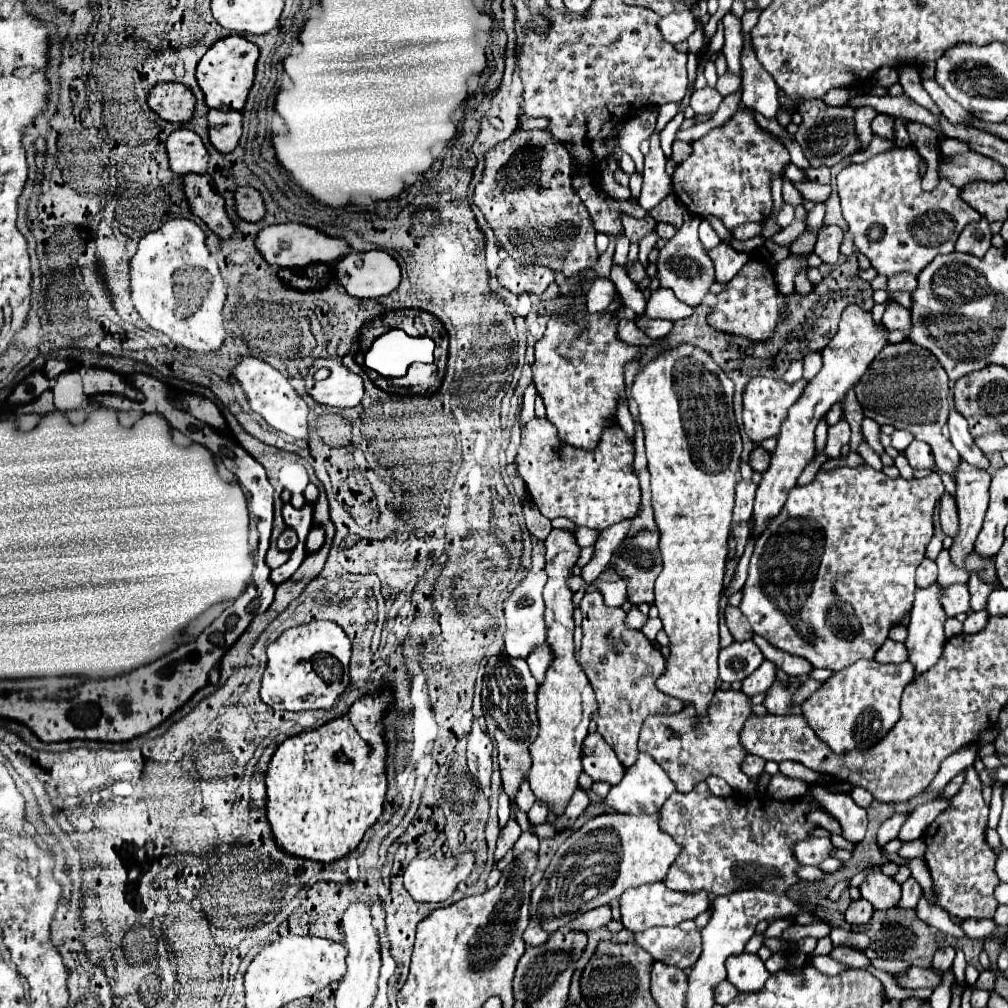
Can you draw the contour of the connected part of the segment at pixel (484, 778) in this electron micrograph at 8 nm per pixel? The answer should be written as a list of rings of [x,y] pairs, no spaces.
[[[472,721],[472,731],[468,735],[468,769],[478,779],[480,787],[490,787],[492,775],[492,739],[482,731],[478,721]]]

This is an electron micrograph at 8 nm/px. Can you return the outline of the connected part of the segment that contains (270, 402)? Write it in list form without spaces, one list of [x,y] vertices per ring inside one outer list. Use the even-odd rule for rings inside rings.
[[[246,355],[232,369],[232,375],[240,383],[240,387],[244,389],[244,393],[248,397],[248,403],[250,403],[250,409],[260,413],[270,427],[274,427],[274,429],[278,429],[286,435],[292,435],[296,439],[308,439],[308,427],[306,427],[308,405],[290,387],[286,375],[282,375],[280,371],[276,371],[268,363],[256,359],[256,357],[246,357]]]

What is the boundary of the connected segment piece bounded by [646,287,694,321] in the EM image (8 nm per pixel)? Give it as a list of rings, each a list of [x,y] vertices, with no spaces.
[[[662,287],[652,291],[652,297],[646,307],[648,317],[660,317],[660,319],[670,319],[670,321],[688,317],[690,313],[694,313],[692,307],[686,309],[682,301],[676,301],[676,295],[672,295],[668,289],[662,289]]]

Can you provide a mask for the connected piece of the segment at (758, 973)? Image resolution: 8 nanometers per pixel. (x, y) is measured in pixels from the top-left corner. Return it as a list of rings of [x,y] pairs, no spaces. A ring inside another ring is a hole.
[[[750,953],[728,957],[726,969],[728,969],[728,977],[726,979],[738,991],[744,991],[744,993],[760,991],[764,987],[766,979],[770,977],[770,973],[766,971],[762,959],[758,955],[750,955]]]

